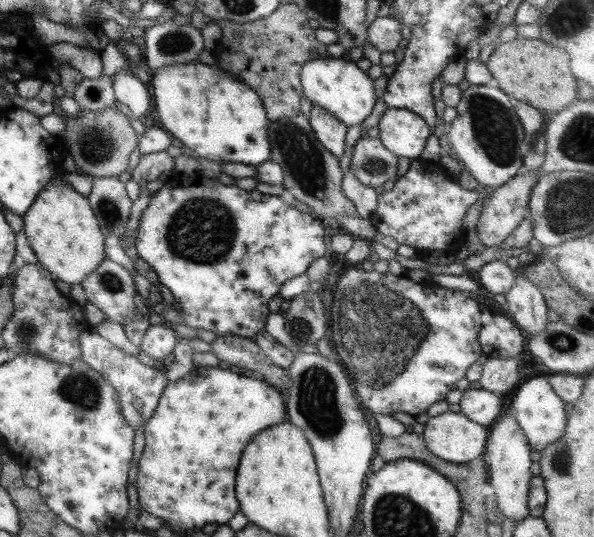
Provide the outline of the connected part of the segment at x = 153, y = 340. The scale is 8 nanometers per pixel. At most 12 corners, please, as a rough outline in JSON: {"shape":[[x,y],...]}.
{"shape":[[154,320],[145,329],[139,349],[162,361],[172,353],[174,331]]}

